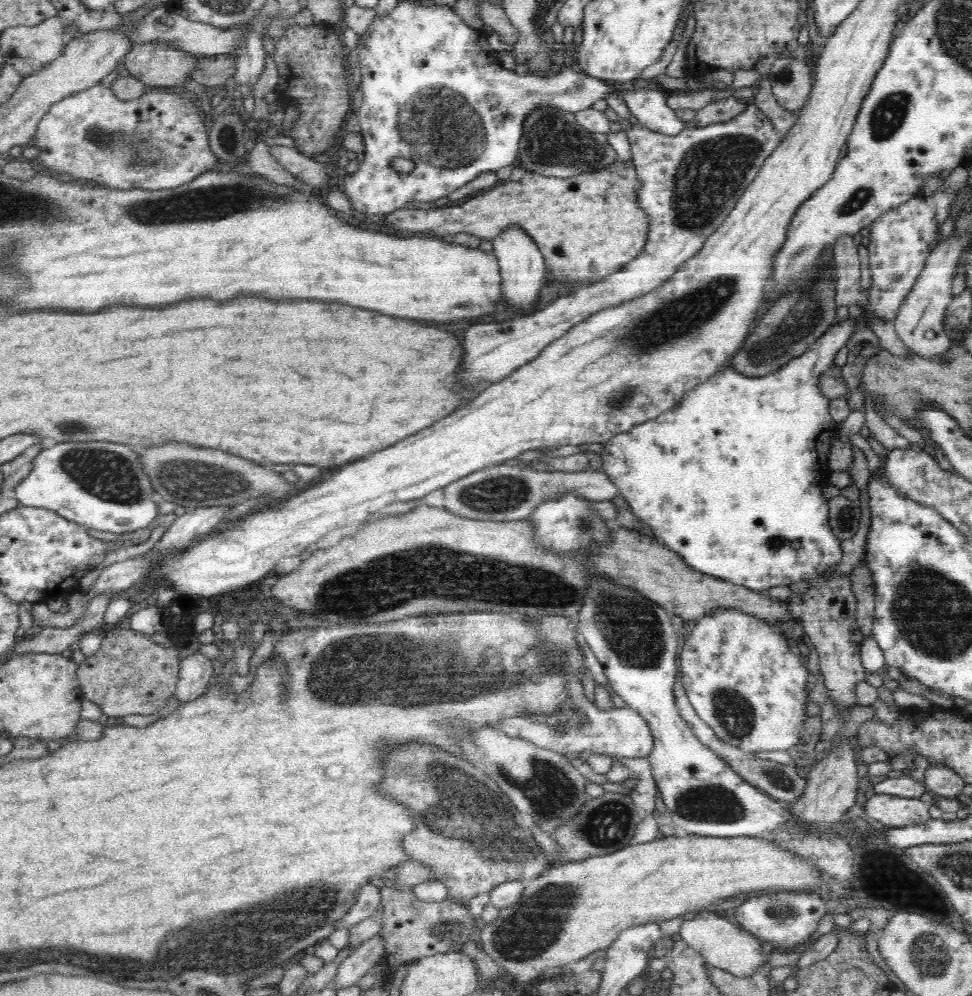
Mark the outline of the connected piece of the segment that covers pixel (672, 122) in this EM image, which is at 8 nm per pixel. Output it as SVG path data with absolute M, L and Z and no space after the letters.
M627 85L627 88L620 90L619 94L641 126L668 136L676 136L687 127L687 123L680 120L675 110L667 105L663 89Z

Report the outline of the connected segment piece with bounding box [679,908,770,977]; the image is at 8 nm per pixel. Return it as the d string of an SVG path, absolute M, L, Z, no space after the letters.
M700 909L687 917L679 929L681 939L687 942L688 946L697 950L708 965L720 967L720 969L727 970L733 975L740 975L740 977L749 977L754 974L755 970L763 965L770 956L770 954L762 952L762 942L730 921L722 912L712 914L708 910L716 909Z

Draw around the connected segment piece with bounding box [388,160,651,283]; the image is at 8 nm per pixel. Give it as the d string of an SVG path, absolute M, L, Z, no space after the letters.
M632 160L626 163L619 161L606 166L604 170L592 171L572 175L568 178L556 178L542 176L540 174L528 174L519 181L507 180L496 185L496 188L486 190L478 196L464 200L464 204L454 204L428 209L398 209L388 216L390 228L396 228L398 232L426 232L426 234L454 234L464 232L478 236L481 239L493 240L504 228L510 225L520 225L544 252L546 272L564 278L568 282L594 282L614 274L628 265L640 252L644 250L644 244L648 238L648 228L651 226L651 218L648 212L639 204L640 183L639 174Z

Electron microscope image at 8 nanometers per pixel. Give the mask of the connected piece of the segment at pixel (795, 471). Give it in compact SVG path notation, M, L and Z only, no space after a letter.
M849 318L834 325L820 335L820 338L817 338L804 354L772 374L752 377L736 371L732 372L732 370L722 372L722 374L720 371L717 372L706 382L696 385L694 389L687 392L679 406L659 414L652 420L633 426L628 432L618 433L609 438L603 443L599 453L601 464L597 469L615 484L615 488L628 503L632 514L649 526L650 534L660 544L676 552L681 560L697 572L704 572L708 576L720 578L738 586L748 586L750 590L756 590L758 594L764 594L764 598L769 598L768 594L772 594L772 590L792 590L792 586L800 586L800 582L812 582L812 578L824 576L826 570L836 570L836 566L844 562L841 540L830 526L830 500L832 498L828 498L828 494L823 494L822 488L832 482L833 470L828 464L828 454L830 454L832 442L838 436L838 428L836 421L832 419L832 410L829 410L830 399L824 397L818 389L818 380L820 380L818 376L822 376L834 364L836 353L842 346L846 346L854 330L856 330L856 324L852 323Z

